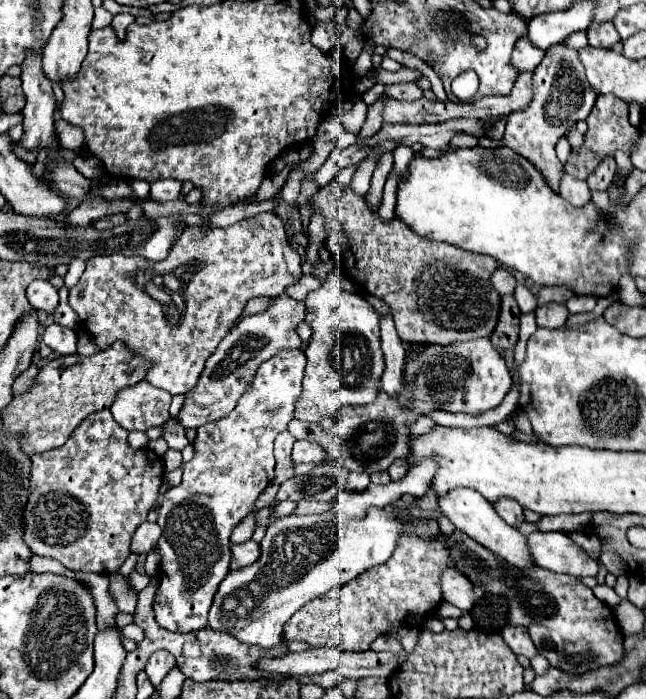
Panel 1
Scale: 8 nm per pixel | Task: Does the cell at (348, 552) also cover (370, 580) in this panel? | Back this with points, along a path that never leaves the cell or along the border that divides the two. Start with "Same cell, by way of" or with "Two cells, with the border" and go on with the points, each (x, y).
Two cells, with the border (340, 586), (356, 579), (357, 575), (361, 575), (361, 573), (368, 571), (371, 567), (386, 563), (389, 559)

